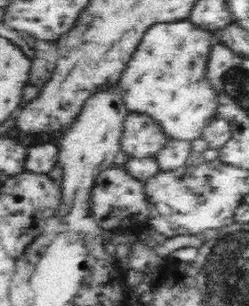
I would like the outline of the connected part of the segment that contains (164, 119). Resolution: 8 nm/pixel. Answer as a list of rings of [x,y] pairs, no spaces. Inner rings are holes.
[[[189,20],[171,22],[171,24],[153,24],[143,38],[139,48],[133,52],[127,68],[119,80],[123,100],[131,112],[145,112],[165,131],[165,135],[174,140],[195,141],[202,137],[203,126],[218,112],[217,108],[207,108],[199,116],[201,120],[183,120],[179,118],[177,98],[181,92],[195,94],[201,92],[201,86],[207,82],[206,64],[211,46],[217,42],[213,32],[195,26]]]

